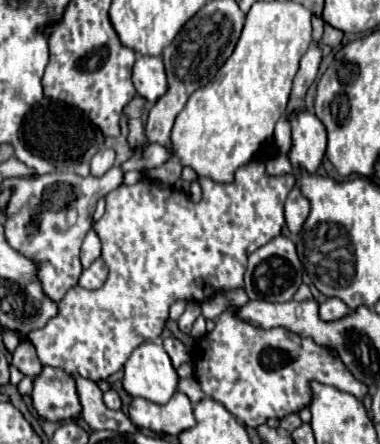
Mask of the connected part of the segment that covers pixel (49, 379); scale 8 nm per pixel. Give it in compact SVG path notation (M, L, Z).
M42 367L40 375L34 377L32 405L42 419L52 423L82 421L76 379L56 367Z

